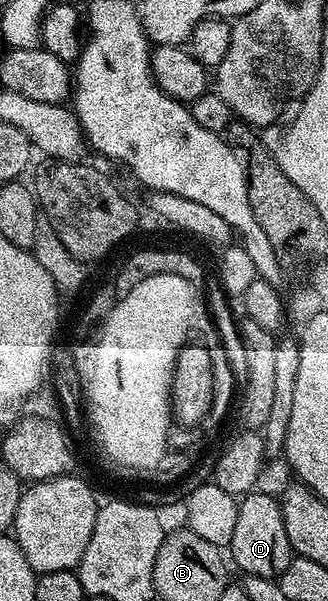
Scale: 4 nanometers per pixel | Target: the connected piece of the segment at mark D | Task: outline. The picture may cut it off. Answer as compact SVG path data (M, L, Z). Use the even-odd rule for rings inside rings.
M256 489L239 499L237 525L233 529L233 541L229 544L229 555L244 576L276 578L289 565L293 557L289 533L285 533L283 504L278 498L266 495L262 489Z

